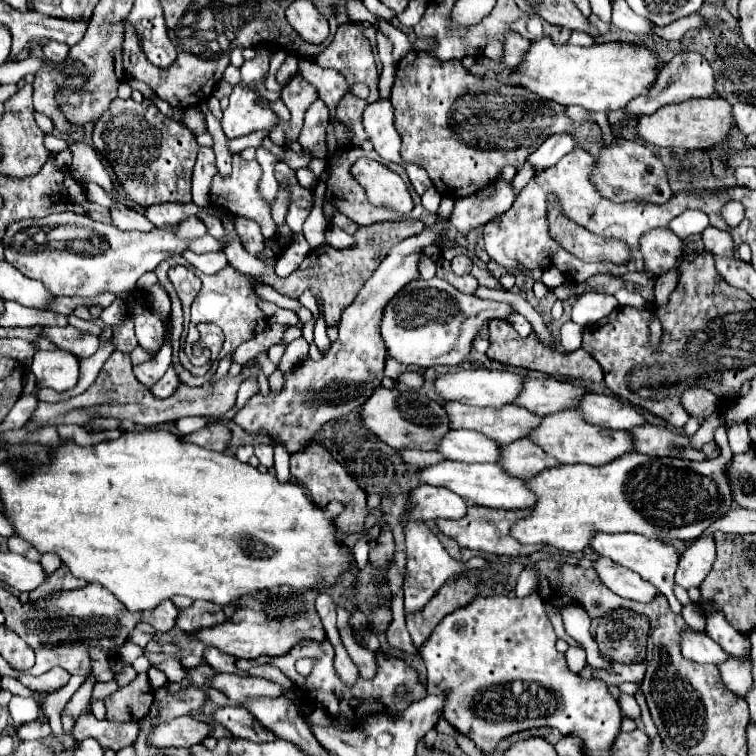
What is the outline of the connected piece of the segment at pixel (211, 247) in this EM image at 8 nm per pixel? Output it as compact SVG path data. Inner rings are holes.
M205 234L203 238L191 240L191 242L189 242L189 250L197 252L197 254L205 254L205 252L215 252L215 250L223 250L223 248L221 248L221 244L219 244L213 236Z

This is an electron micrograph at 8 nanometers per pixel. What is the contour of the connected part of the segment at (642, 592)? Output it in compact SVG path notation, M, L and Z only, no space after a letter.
M597 556L597 560L593 564L595 564L595 572L599 574L601 582L609 590L619 594L621 598L629 598L629 600L637 600L637 602L649 602L655 598L657 588L651 582L645 582L633 570L619 566L617 562L611 562L605 556Z

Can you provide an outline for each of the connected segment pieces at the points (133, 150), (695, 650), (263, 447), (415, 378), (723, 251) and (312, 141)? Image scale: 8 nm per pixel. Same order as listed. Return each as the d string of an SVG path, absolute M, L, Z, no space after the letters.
M115 98L109 110L99 118L99 122L93 128L93 146L111 162L117 184L131 202L139 206L151 206L159 202L191 202L191 176L199 144L195 142L195 136L189 132L187 126L163 116L151 100L133 102L131 98Z
M683 630L681 632L681 654L697 664L717 664L727 658L727 654L717 646L705 632L699 630Z
M257 444L255 446L255 456L259 462L267 468L273 468L273 446L271 444Z
M403 372L397 382L405 384L405 386L411 386L411 388L419 388L423 384L423 378L417 372Z
M707 226L705 232L703 232L703 242L707 246L707 250L711 250L713 254L717 256L723 256L723 258L735 258L737 254L737 248L733 246L733 238L729 232L725 230L719 230L715 226Z
M315 100L313 106L305 114L303 132L299 136L299 144L313 154L313 158L327 160L327 122L329 110L321 100Z

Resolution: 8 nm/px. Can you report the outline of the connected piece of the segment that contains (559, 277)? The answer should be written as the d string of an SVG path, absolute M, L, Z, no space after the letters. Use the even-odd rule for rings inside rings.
M552 266L545 269L541 279L548 279L548 284L556 284L556 287L558 287L565 281L565 275L555 266Z

